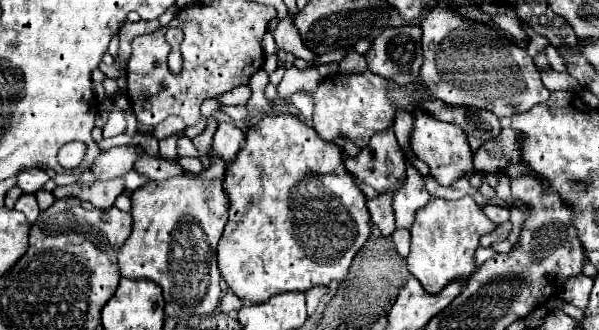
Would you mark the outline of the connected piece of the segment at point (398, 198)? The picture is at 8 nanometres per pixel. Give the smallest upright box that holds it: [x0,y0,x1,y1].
[393,162,429,228]

